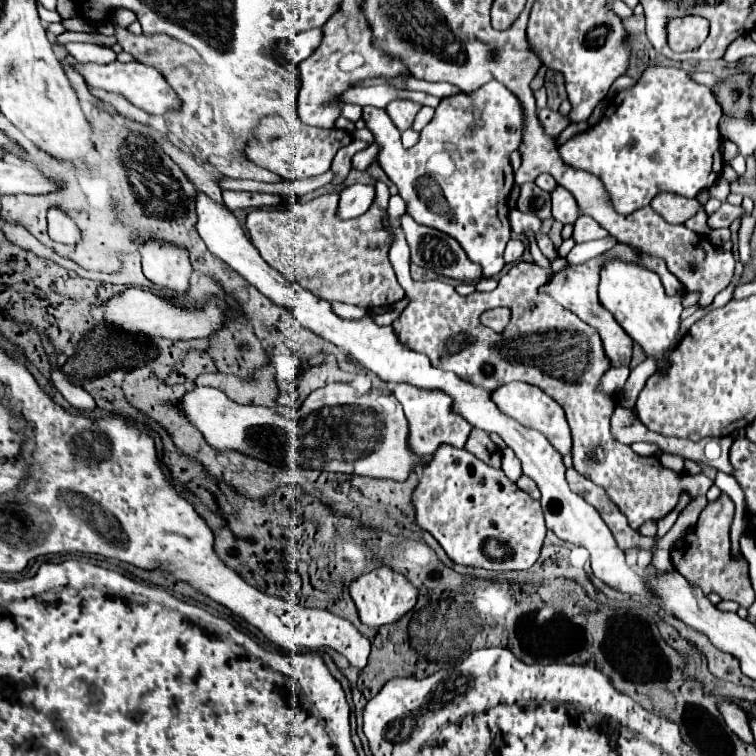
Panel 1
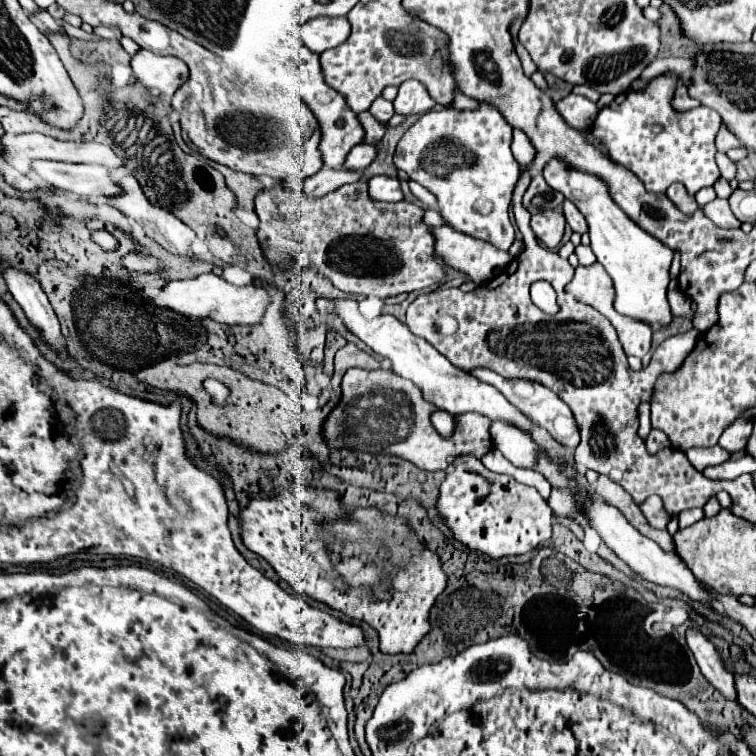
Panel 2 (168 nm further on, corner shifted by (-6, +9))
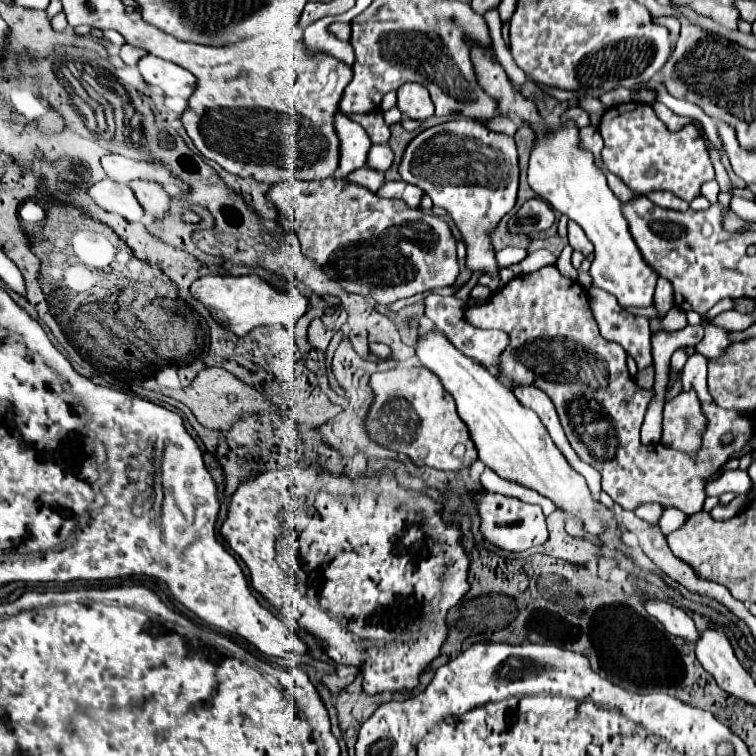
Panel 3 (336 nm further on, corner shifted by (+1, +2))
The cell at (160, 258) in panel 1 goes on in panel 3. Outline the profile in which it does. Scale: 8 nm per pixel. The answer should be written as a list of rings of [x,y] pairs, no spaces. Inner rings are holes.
[[[133,181],[131,189],[135,191],[135,197],[139,199],[141,207],[145,209],[145,213],[161,219],[167,215],[169,211],[169,195],[167,191],[153,181]]]

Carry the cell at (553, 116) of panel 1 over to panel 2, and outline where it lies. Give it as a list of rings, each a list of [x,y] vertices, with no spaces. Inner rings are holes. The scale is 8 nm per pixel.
[[[568,94],[566,98],[558,100],[556,110],[568,122],[568,126],[572,126],[576,130],[590,128],[598,116],[598,106],[590,100],[586,100],[584,96],[576,96],[576,94]]]

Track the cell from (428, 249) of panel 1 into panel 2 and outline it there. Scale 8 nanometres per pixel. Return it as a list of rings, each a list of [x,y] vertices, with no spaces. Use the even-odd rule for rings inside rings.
[[[432,226],[430,232],[432,232],[434,242],[436,242],[436,256],[440,256],[446,266],[450,266],[450,268],[466,274],[476,286],[488,282],[494,276],[494,268],[504,268],[512,260],[510,254],[494,248],[492,244],[476,240],[472,236],[466,236],[462,232],[456,232],[450,226]]]

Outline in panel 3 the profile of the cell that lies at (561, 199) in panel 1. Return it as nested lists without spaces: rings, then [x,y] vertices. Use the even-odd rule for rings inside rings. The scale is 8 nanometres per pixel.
[[[569,221],[569,245],[571,245],[575,251],[583,253],[585,257],[593,253],[593,243],[585,237],[583,229],[581,229],[577,223],[573,223],[573,221]]]

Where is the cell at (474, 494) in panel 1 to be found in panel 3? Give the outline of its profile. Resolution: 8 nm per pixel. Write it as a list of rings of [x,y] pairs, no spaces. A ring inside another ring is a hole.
[[[485,493],[477,495],[477,505],[481,513],[481,531],[489,543],[493,543],[499,549],[505,551],[525,551],[535,545],[543,545],[547,541],[547,527],[545,527],[545,515],[539,505],[529,505],[513,497],[505,497],[499,493]]]

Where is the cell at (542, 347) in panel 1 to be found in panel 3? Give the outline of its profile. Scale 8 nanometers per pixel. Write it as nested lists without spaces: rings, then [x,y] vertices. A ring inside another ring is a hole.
[[[543,267],[529,275],[519,275],[513,281],[509,281],[501,291],[495,291],[487,305],[467,309],[465,313],[467,321],[481,329],[501,329],[511,335],[511,343],[505,349],[501,357],[501,383],[511,389],[513,383],[523,385],[537,385],[541,391],[549,395],[553,401],[557,415],[561,419],[561,425],[565,429],[565,435],[575,449],[575,453],[589,465],[601,471],[603,475],[603,491],[619,503],[623,509],[635,509],[641,503],[659,503],[663,507],[677,507],[687,515],[699,513],[705,503],[705,485],[707,479],[725,463],[735,451],[739,451],[749,439],[751,439],[751,421],[745,415],[739,415],[737,411],[721,409],[709,394],[707,389],[707,359],[699,353],[691,355],[685,363],[683,377],[681,377],[681,391],[695,389],[703,412],[707,418],[705,435],[707,443],[701,445],[701,451],[693,451],[693,455],[685,455],[683,451],[667,449],[665,445],[643,445],[639,439],[639,429],[643,423],[645,409],[649,401],[653,399],[653,391],[639,389],[633,377],[627,371],[625,351],[621,345],[607,341],[601,337],[597,321],[593,319],[587,291],[567,277],[563,277],[557,267]],[[723,433],[735,433],[735,441],[727,447],[721,445]]]

